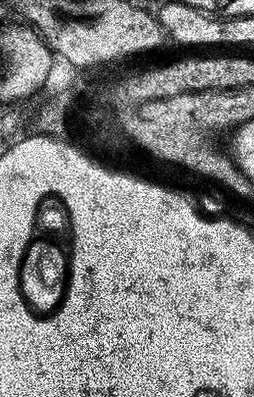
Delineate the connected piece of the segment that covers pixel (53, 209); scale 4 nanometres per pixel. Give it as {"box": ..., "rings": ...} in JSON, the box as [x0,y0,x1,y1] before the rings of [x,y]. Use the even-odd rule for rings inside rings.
{"box":[17,192,76,308],"rings":[[[60,192],[46,194],[44,200],[36,200],[36,208],[32,208],[32,220],[38,222],[34,236],[28,236],[28,244],[24,244],[24,264],[28,269],[24,272],[24,286],[17,286],[20,300],[32,308],[32,300],[44,300],[44,304],[57,304],[59,300],[72,300],[72,268],[70,258],[76,256],[76,228],[72,228],[72,220],[68,216],[68,200],[60,196]],[[36,252],[52,252],[52,256],[36,256]],[[43,284],[60,284],[60,288],[40,288]]]}

